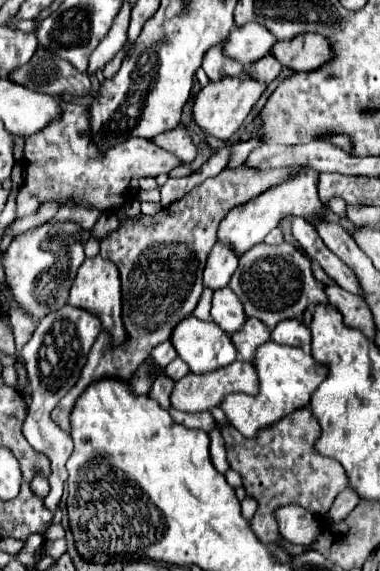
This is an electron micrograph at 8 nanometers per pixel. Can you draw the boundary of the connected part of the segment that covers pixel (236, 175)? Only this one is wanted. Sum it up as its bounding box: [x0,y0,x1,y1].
[51,167,299,433]

